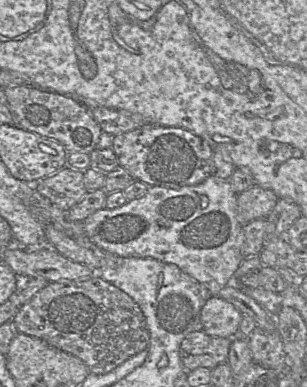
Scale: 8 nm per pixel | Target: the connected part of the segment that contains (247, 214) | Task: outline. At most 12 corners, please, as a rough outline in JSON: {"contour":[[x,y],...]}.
{"contour":[[254,184],[237,196],[244,226],[266,218],[279,197]]}

